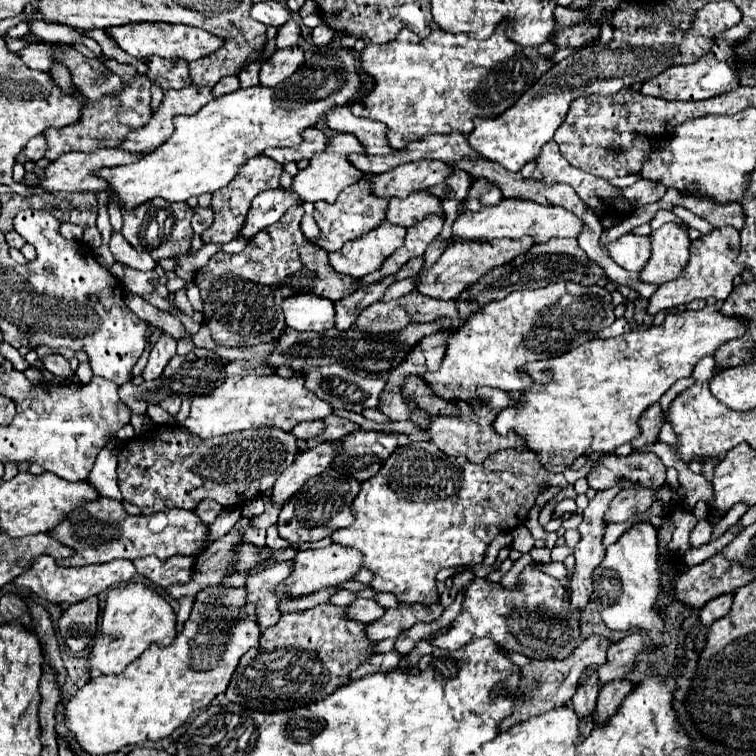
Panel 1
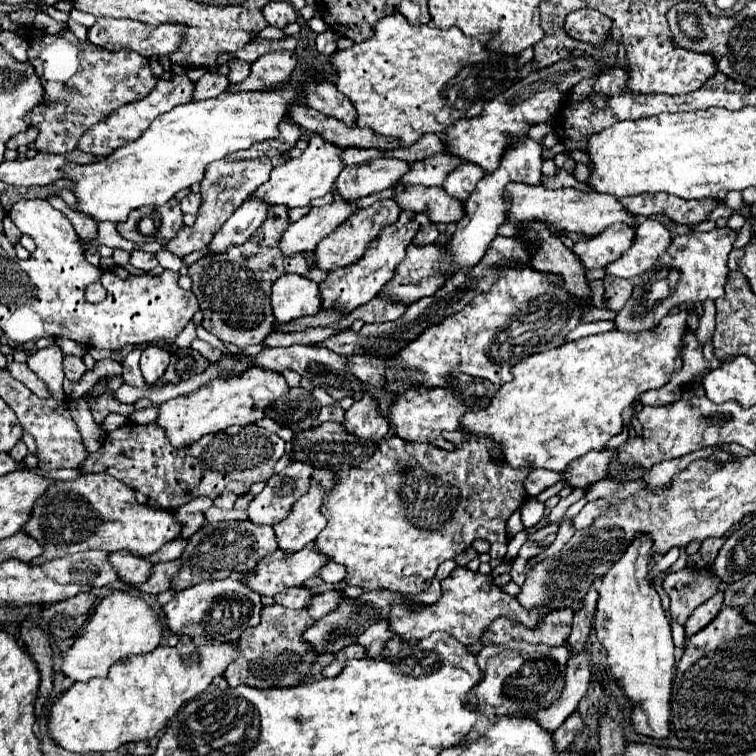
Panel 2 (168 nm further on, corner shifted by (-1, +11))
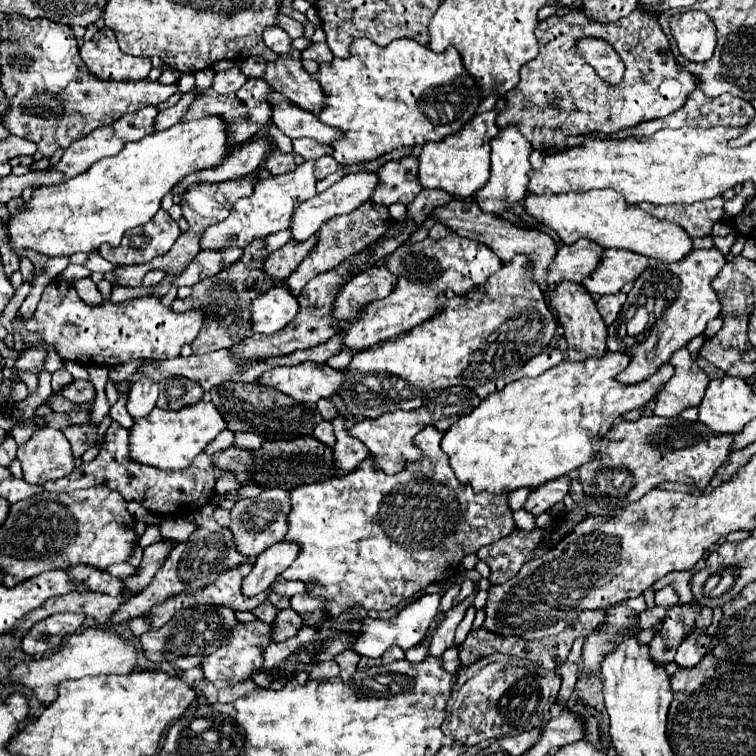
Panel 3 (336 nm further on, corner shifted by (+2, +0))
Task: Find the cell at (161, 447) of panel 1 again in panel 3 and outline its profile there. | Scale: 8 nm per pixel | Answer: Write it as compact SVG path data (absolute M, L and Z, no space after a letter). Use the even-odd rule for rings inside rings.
M112 422L110 428L106 430L106 442L102 444L100 454L92 462L86 462L80 468L74 468L68 476L64 476L60 480L44 484L44 488L48 492L72 492L72 490L104 484L104 486L120 492L126 500L134 500L134 502L142 504L146 510L150 510L156 516L176 518L176 516L186 516L188 512L195 512L204 504L208 504L214 498L216 480L224 472L232 472L236 476L236 480L240 482L240 486L252 484L252 476L256 474L256 462L258 462L258 458L256 458L254 450L230 446L230 448L214 452L214 454L202 452L184 470L152 468L152 466L140 464L130 458L130 430Z

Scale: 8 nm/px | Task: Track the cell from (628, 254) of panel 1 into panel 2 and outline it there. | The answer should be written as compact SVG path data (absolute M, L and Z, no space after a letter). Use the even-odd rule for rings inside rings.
M615 223L591 239L577 241L573 245L573 253L591 271L605 267L611 261L617 261L619 255L631 245L631 241L633 241L633 229L623 223Z

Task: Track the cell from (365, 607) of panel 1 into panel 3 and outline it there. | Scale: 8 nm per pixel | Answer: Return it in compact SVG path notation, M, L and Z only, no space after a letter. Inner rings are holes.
M292 608L280 610L280 616L276 616L274 626L276 626L276 642L282 642L298 634L298 630L304 626L304 618Z

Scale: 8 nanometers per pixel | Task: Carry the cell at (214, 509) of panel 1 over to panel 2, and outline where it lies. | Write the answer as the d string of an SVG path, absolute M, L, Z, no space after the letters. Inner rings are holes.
M197 497L197 499L189 501L187 505L183 505L175 511L175 519L183 525L179 539L189 539L205 523L203 511L211 505L213 505L213 501L209 497Z

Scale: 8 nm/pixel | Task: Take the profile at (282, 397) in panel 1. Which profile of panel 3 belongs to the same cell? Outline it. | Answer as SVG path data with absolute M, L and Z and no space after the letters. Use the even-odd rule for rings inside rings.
M196 402L180 410L154 408L148 416L134 420L130 430L130 456L136 462L156 466L160 470L188 468L192 460L222 432L228 424L212 402Z

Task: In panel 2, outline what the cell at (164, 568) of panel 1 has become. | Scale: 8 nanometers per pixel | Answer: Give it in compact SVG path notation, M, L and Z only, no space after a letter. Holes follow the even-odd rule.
M117 551L111 553L111 565L115 565L115 571L119 573L119 579L125 583L133 583L139 585L147 579L149 571L151 571L151 563L145 561L143 557L125 553L125 551Z

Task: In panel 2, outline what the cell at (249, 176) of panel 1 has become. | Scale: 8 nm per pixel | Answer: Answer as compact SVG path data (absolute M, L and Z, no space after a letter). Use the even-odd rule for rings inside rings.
M257 157L257 159L245 159L245 161L213 161L207 165L203 181L201 181L201 207L197 211L197 221L191 227L183 227L179 231L179 237L175 241L167 241L165 249L177 257L185 257L193 251L203 249L215 231L233 215L237 207L259 187L267 181L273 165L269 157Z

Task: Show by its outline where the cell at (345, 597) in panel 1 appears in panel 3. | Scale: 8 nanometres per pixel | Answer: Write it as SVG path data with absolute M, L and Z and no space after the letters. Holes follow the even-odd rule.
M268 602L268 604L260 604L260 608L254 608L252 610L254 614L256 614L256 618L258 620L264 620L264 622L274 622L276 620L276 614L278 614L278 608L272 604L272 602Z

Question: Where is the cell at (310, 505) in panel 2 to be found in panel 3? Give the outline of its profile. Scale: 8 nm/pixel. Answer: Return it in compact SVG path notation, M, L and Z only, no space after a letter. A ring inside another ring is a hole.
M276 542L266 552L262 552L254 564L254 570L248 574L248 578L242 584L242 592L246 596L256 596L270 588L278 576L296 560L302 546L298 542Z

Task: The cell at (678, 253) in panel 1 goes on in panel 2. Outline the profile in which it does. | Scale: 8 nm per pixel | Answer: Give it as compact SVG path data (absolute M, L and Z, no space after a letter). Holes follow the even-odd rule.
M647 219L635 227L635 237L631 247L621 255L621 259L613 261L605 267L607 275L615 277L635 277L643 275L653 267L657 257L667 251L671 245L669 231L655 219Z

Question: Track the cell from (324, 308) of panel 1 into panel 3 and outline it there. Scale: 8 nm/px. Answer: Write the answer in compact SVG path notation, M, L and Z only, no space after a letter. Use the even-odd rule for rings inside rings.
M272 286L252 304L254 332L274 334L286 328L300 312L298 298L286 286Z

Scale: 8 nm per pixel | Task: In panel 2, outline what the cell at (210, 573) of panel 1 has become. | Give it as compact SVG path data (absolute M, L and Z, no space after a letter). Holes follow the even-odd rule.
M179 561L155 563L155 569L151 569L151 577L147 577L147 581L143 585L137 585L135 589L139 589L141 593L149 593L149 595L167 591L169 579L177 573L177 569L179 569Z

